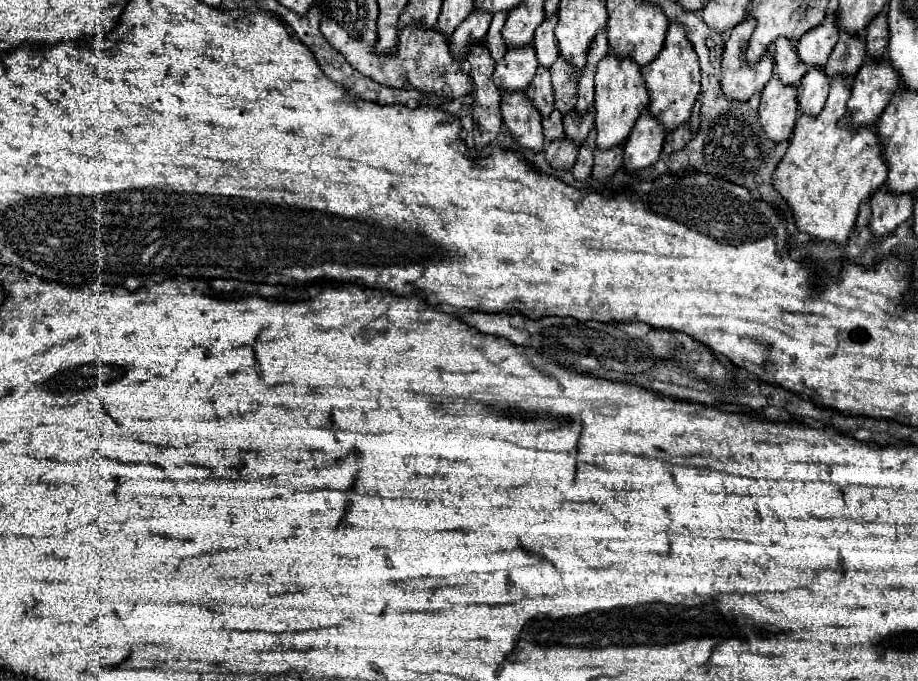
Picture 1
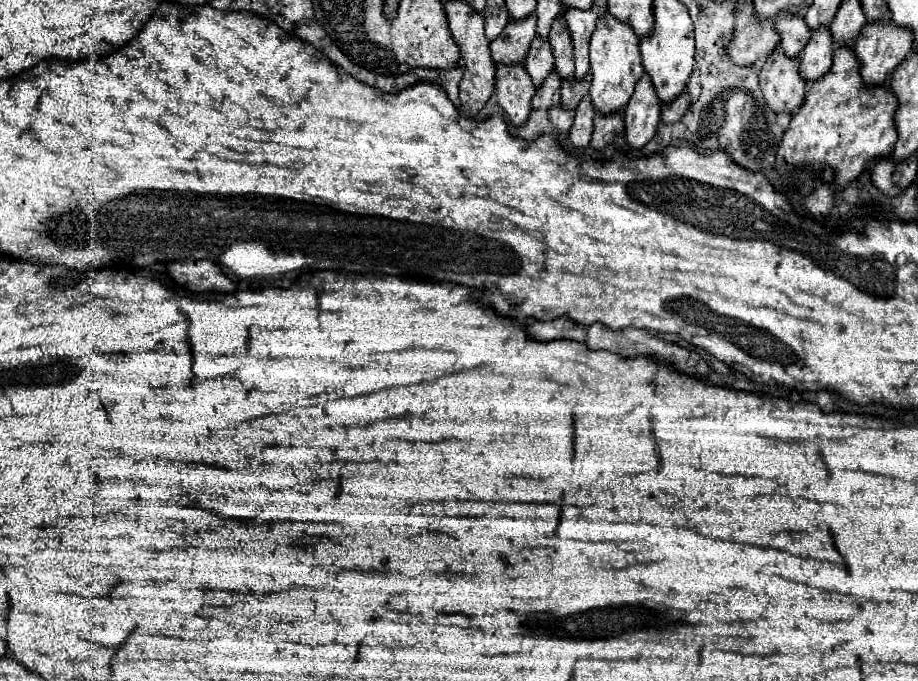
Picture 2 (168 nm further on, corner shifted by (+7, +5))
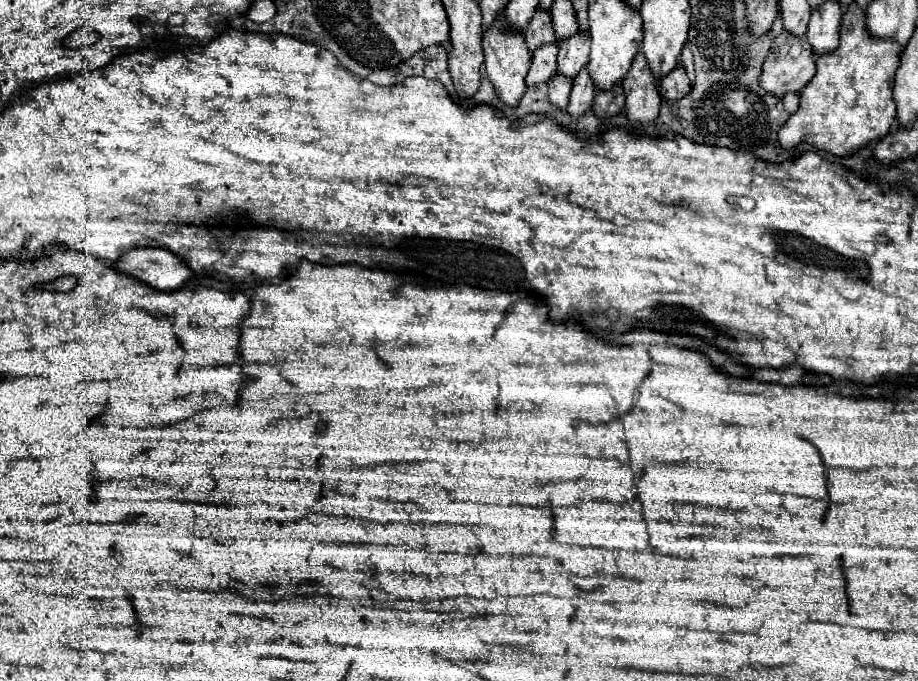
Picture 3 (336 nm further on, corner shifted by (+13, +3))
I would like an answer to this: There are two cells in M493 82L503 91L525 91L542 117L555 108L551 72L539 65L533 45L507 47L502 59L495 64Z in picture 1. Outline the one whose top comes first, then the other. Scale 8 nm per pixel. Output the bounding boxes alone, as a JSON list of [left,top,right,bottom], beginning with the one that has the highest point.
[[493,45,538,91],[525,65,555,117]]

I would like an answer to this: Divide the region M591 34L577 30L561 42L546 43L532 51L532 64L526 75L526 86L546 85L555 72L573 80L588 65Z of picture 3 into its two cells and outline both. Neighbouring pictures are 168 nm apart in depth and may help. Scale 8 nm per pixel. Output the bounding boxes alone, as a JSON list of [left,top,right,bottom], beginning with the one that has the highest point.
[[558,30,591,80],[526,42,558,86]]

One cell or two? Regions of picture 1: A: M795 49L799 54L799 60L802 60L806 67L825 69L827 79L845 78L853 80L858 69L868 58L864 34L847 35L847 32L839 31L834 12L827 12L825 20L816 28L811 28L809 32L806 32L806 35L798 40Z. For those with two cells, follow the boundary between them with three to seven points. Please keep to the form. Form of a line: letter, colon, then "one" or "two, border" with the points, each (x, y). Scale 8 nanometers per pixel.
A: two, border (839, 31), (837, 41), (829, 53), (825, 68)

